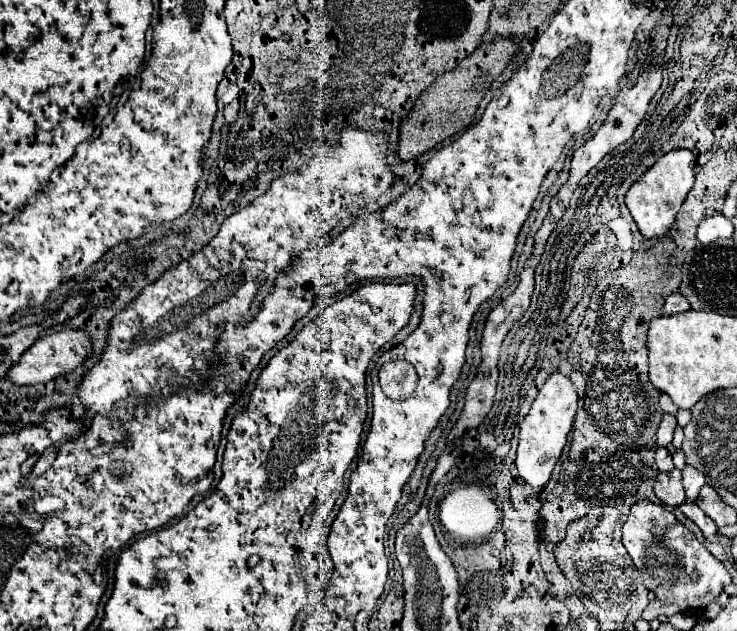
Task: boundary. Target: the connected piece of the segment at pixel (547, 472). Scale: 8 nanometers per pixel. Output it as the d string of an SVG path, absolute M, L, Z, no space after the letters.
M554 372L540 388L530 412L526 414L520 426L520 442L518 442L518 456L516 456L516 468L528 484L544 486L550 480L552 468L566 446L568 432L572 430L576 404L578 404L576 388L570 382L570 378L562 376L560 372Z

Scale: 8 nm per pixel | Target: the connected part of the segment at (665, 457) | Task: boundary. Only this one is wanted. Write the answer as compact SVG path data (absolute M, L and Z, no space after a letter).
M658 448L656 450L656 466L660 472L670 472L674 470L674 464L672 464L672 456L666 448Z

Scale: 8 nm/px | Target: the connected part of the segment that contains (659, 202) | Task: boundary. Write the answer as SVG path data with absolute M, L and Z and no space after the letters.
M678 148L672 152L666 152L650 170L646 170L640 180L636 180L632 184L632 188L626 192L626 206L634 218L634 222L638 224L640 232L646 238L656 238L656 236L664 236L668 232L668 228L674 224L676 214L686 198L686 194L692 190L694 186L694 172L690 168L692 162L692 152Z

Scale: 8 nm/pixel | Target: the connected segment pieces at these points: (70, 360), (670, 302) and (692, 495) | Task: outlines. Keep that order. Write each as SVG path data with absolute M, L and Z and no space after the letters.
M62 330L62 332L40 336L30 346L30 350L26 350L22 354L22 358L8 370L6 378L10 382L14 382L16 386L32 386L32 384L48 382L48 380L52 380L56 376L62 376L62 374L70 372L72 368L76 368L88 356L90 348L92 348L90 336L82 330Z
M674 292L666 298L666 304L664 304L664 314L666 316L672 316L672 314L682 314L682 312L688 312L690 310L690 304L688 300L680 294L680 292Z
M684 466L684 470L682 470L682 484L684 484L684 490L686 490L686 498L690 502L694 502L698 498L700 488L706 484L706 478L704 478L702 472L694 470L692 466Z

